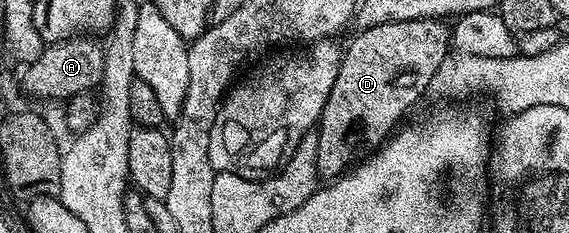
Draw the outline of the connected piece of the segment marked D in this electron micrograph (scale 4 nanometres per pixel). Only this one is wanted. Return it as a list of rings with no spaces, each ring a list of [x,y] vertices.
[[[435,18],[387,22],[356,32],[352,43],[343,47],[334,88],[330,88],[326,108],[322,108],[322,116],[314,130],[318,136],[316,172],[321,179],[335,180],[345,173],[357,161],[360,146],[379,147],[397,129],[399,118],[420,97],[428,94],[428,85],[434,80],[434,72],[438,72],[438,64],[442,64],[450,52],[450,30],[444,26],[447,25]]]

